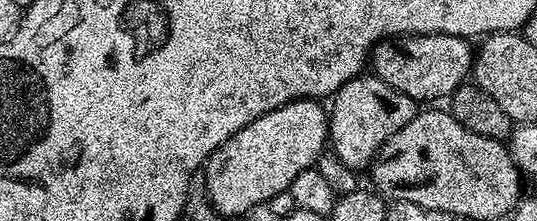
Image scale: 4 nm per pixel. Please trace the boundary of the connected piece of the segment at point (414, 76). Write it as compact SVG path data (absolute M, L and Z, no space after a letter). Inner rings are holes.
M425 34L424 36L396 36L380 40L371 49L369 68L393 90L409 94L416 102L450 98L458 87L472 75L475 52L472 41L453 34Z

